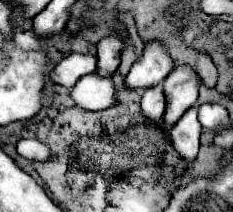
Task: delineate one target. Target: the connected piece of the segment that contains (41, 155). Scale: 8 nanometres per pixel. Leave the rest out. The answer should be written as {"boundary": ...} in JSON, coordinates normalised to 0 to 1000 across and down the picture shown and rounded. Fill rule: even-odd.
{"boundary":[[[86,656],[77,665],[77,731],[129,759],[197,759],[215,731],[206,684],[189,684],[163,656]]]}

